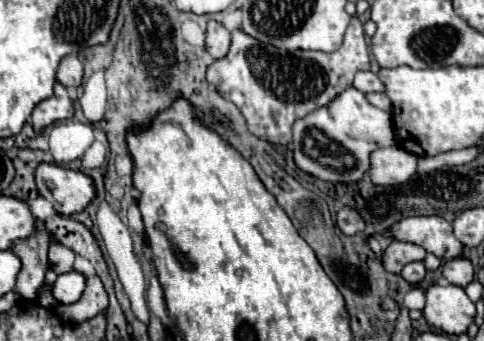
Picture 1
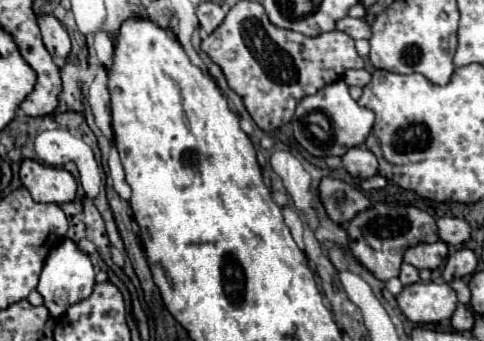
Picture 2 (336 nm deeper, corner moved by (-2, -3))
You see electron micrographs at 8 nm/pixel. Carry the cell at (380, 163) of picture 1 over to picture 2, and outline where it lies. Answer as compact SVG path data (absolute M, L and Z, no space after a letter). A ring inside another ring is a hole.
M353 147L341 157L343 167L349 175L359 179L369 179L377 173L377 159L375 155L365 147Z

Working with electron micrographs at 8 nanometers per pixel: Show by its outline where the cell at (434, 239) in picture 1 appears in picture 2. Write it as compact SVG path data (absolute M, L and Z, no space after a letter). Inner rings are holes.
M377 203L371 205L367 209L363 209L361 213L357 213L347 225L347 235L349 235L349 251L353 251L353 257L365 267L369 269L377 279L381 281L389 281L393 277L397 277L397 269L403 263L403 253L419 243L435 243L437 237L437 225L435 219L411 205L385 205L385 203Z

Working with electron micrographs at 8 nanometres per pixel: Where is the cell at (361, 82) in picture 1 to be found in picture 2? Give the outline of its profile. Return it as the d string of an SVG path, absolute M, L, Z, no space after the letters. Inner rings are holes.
M349 69L343 75L343 81L347 85L357 85L357 87L365 87L371 81L371 73L367 73L365 69Z

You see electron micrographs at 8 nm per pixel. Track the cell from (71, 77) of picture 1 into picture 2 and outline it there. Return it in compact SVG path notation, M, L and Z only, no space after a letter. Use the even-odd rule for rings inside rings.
M43 13L37 19L39 19L37 23L39 23L39 29L41 29L43 43L45 43L47 51L53 57L65 59L67 53L71 51L71 41L69 41L69 35L63 29L63 25L53 15L49 15L49 13Z

